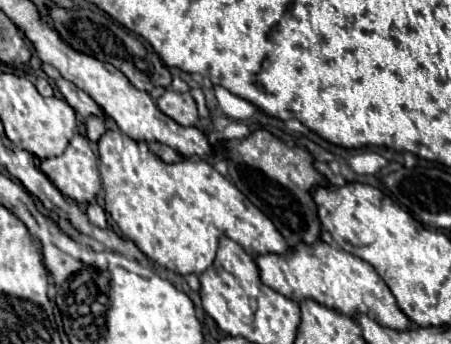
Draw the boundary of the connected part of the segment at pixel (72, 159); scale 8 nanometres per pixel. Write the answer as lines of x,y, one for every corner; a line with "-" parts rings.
75,134
65,154
41,162
41,170
61,190
61,194
77,204
89,204
101,190
97,156
85,136

